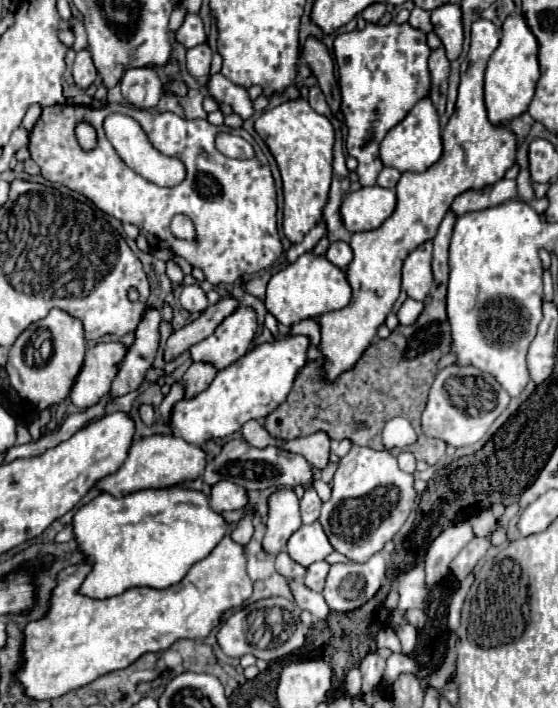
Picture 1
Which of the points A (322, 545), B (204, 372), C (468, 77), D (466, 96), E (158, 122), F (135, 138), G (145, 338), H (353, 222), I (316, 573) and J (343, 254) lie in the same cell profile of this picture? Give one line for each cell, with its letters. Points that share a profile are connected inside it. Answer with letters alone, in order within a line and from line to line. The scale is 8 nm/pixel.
A
B
C D
E
F
G
H
I
J

